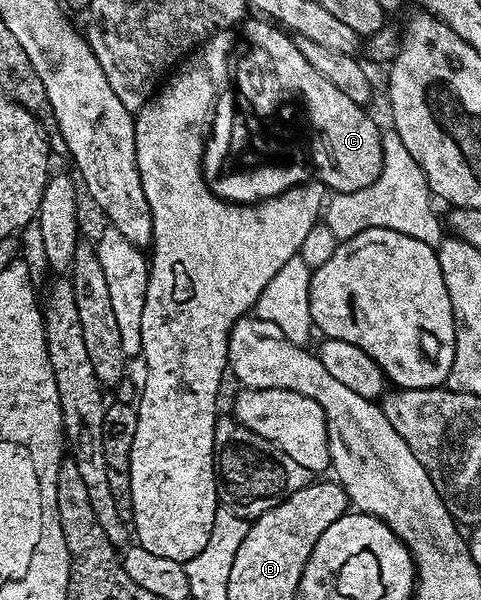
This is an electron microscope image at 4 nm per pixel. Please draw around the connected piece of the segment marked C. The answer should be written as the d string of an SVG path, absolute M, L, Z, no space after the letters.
M249 17L244 23L249 27L249 36L268 49L269 55L273 55L273 63L277 63L277 72L282 81L289 83L289 87L301 90L305 99L309 99L309 111L313 111L313 115L307 123L317 123L317 127L329 135L329 143L333 143L333 148L327 153L328 158L333 159L333 167L319 175L320 181L330 192L339 195L367 189L367 185L375 182L383 169L382 128L377 128L376 121L365 112L368 110L362 104L351 101L351 97L335 89L335 85L331 85L323 73L318 73L311 66L307 57L299 53L290 32L264 17Z

